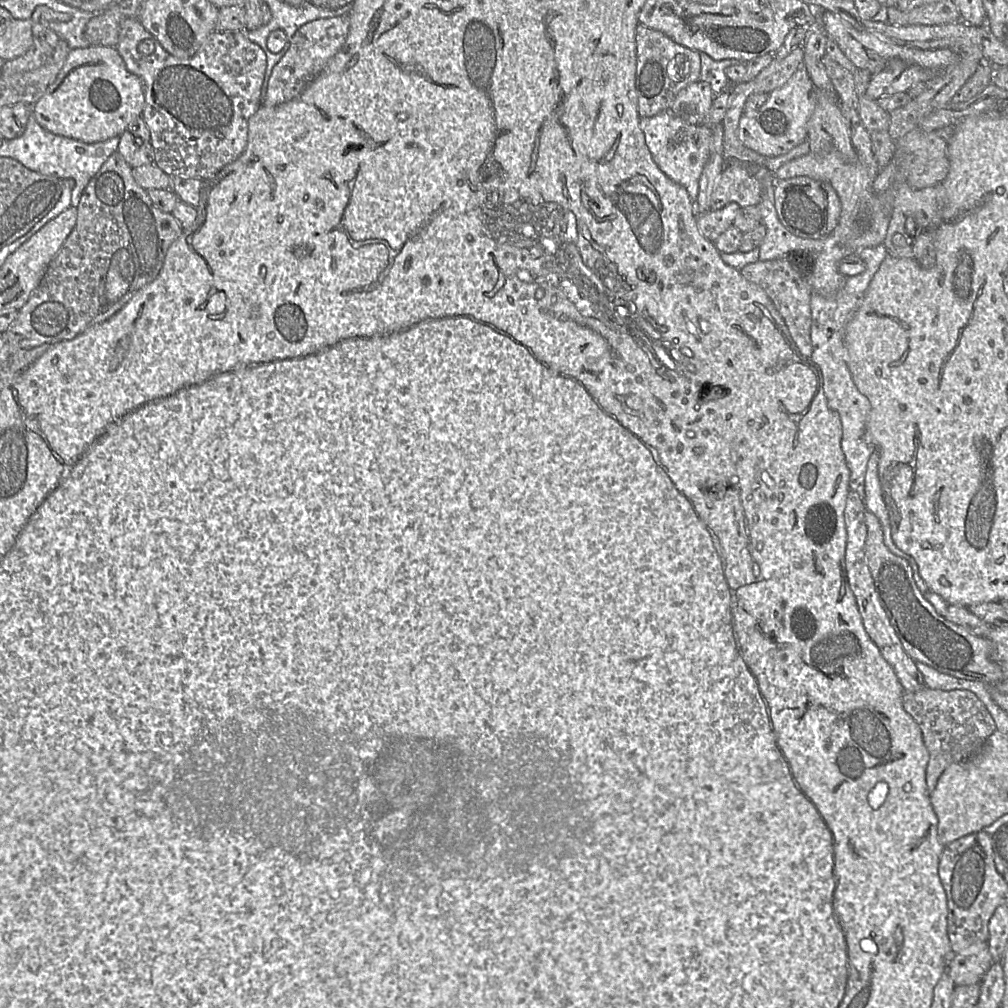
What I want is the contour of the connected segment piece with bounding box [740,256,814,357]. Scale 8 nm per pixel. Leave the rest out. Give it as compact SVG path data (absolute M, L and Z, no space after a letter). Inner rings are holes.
M790 256L768 261L758 260L746 265L740 272L746 280L764 289L783 318L799 351L810 357L813 351L811 342L811 306L814 293L807 276L807 266L803 259L799 258L795 262L795 259Z

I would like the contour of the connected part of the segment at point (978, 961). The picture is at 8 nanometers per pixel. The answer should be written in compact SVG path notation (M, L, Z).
M983 942L952 954L947 973L956 986L980 984L993 962L988 944Z

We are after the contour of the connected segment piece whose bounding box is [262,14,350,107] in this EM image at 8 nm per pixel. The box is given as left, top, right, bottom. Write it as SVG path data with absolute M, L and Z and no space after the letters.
M348 14L321 18L302 25L290 40L286 53L272 70L262 107L273 107L298 98L341 49L349 27Z

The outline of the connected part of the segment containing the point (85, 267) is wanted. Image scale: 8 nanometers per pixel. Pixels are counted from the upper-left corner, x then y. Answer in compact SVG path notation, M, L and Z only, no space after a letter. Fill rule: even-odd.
M116 150L87 184L77 206L75 227L16 319L1 334L8 348L7 369L19 374L54 344L74 339L91 326L111 318L159 275L166 252L181 234L177 219L153 205L147 191L134 179L132 167Z

